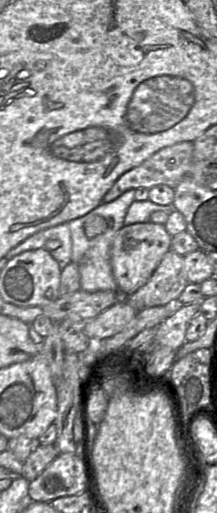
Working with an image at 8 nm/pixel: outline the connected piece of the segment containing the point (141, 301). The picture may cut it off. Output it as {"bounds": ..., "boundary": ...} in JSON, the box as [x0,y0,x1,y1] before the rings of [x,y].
{"bounds":[127,249,189,311],"boundary":[[[171,249],[164,255],[148,282],[127,297],[127,303],[137,311],[166,305],[177,300],[189,283],[184,256]]]}

